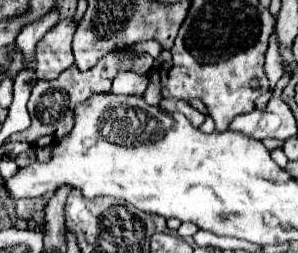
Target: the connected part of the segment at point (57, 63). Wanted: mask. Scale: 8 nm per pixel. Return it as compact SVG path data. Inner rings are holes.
M66 18L60 24L56 24L52 30L48 30L46 36L36 44L38 80L52 80L74 62L70 44L76 28L78 22L74 18Z

